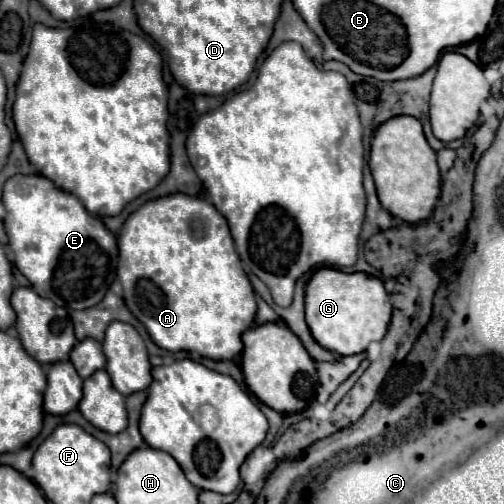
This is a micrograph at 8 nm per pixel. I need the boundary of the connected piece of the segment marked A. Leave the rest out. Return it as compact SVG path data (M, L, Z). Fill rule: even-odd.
M184 193L148 201L124 221L118 233L118 249L116 273L124 287L124 301L160 349L196 351L218 361L242 353L242 333L254 327L256 295L240 265L228 223L212 203Z

